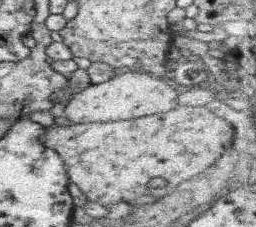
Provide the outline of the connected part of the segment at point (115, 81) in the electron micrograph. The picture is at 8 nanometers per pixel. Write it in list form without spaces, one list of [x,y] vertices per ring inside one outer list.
[[[129,72],[110,78],[99,84],[90,84],[80,91],[65,106],[66,119],[72,124],[107,123],[125,121],[154,115],[176,107],[178,91],[171,87],[167,78],[152,77],[140,72]]]

